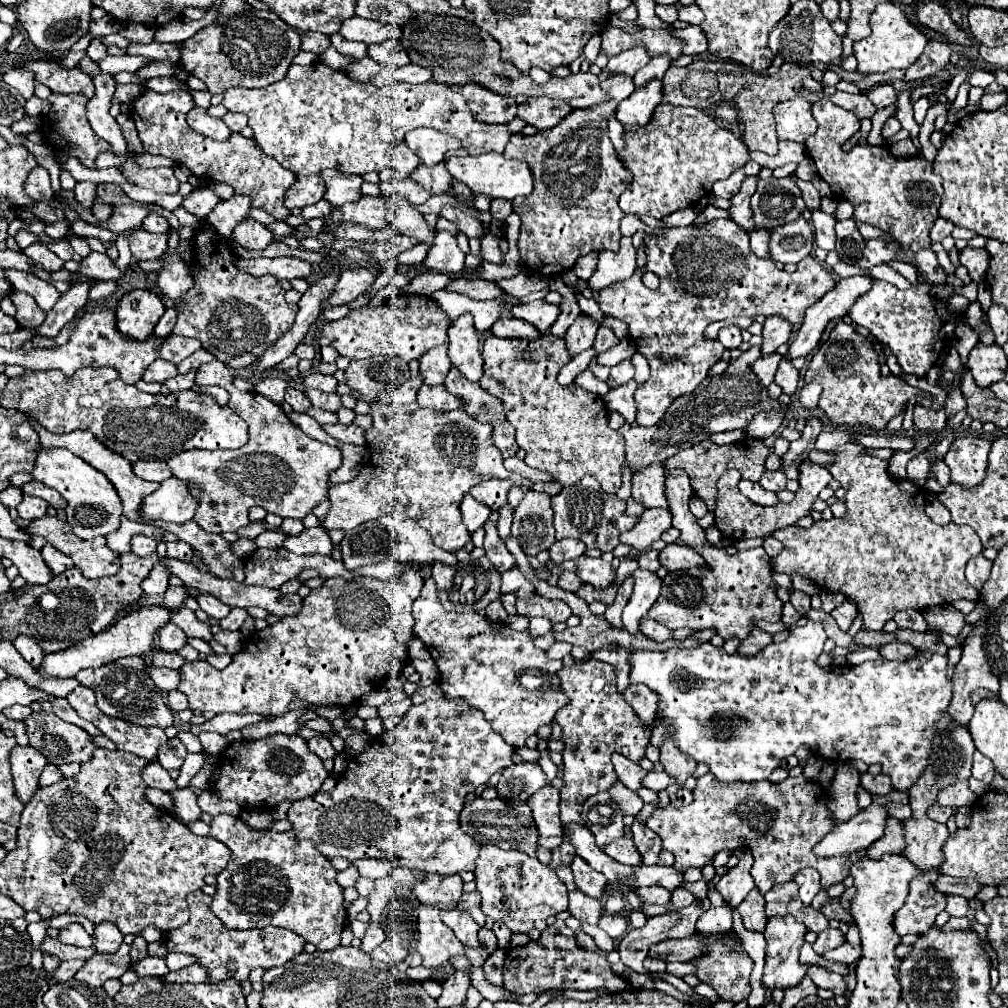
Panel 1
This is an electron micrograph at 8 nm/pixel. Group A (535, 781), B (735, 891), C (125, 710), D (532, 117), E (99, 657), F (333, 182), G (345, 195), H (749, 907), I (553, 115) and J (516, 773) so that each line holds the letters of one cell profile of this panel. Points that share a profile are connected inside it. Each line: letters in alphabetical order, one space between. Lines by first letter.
A J
B
C
D I
E
F G
H

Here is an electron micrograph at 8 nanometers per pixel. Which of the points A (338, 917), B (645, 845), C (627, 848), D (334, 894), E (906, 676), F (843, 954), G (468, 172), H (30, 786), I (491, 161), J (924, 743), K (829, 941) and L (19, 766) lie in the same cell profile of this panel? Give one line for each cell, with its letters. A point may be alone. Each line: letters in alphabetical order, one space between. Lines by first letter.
A D
B
C
E J
F
G I
H L
K

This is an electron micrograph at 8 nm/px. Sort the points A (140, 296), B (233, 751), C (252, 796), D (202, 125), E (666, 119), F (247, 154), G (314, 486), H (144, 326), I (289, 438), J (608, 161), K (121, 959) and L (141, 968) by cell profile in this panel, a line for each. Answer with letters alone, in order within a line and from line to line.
A H
B C
D
E
F
G I
J
K
L

